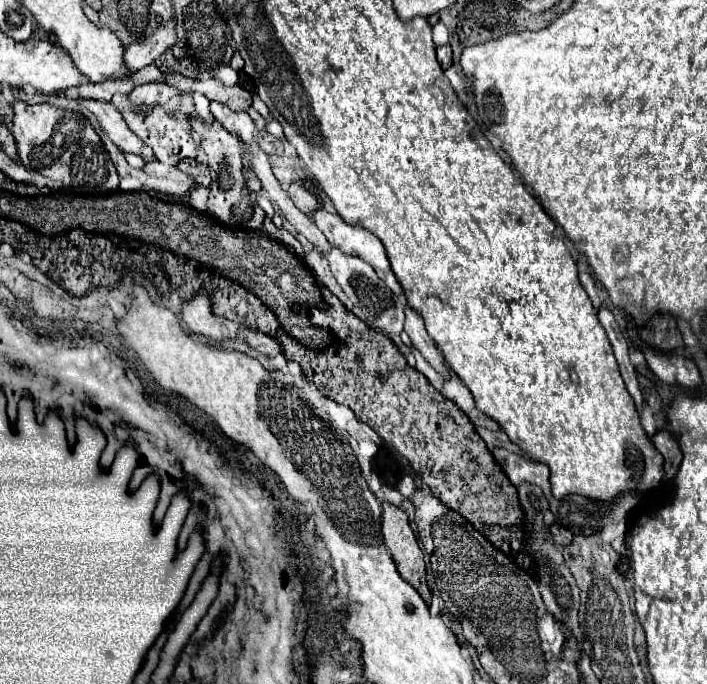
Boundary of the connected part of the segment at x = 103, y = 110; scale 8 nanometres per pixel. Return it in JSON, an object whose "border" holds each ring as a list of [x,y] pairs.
{"border":[[[79,99],[83,107],[87,107],[99,121],[101,129],[109,135],[109,139],[123,151],[123,153],[141,153],[143,141],[127,127],[121,113],[109,101],[95,101],[95,99]]]}

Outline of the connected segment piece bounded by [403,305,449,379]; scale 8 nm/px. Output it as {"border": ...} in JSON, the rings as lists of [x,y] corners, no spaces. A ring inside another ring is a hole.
{"border":[[[405,305],[405,333],[409,335],[411,343],[419,349],[419,353],[429,361],[429,365],[439,371],[441,375],[445,375],[445,379],[449,379],[449,373],[447,373],[447,363],[443,359],[443,355],[439,353],[439,349],[435,347],[433,339],[427,335],[425,331],[425,325],[423,325],[423,319],[419,317],[419,313],[415,309],[411,309],[409,305]]]}

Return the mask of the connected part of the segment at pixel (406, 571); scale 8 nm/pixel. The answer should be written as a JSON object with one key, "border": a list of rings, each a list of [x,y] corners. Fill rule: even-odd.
{"border":[[[383,501],[383,517],[381,517],[381,533],[383,543],[391,551],[391,557],[397,565],[399,575],[417,589],[425,603],[431,601],[431,591],[425,581],[425,561],[423,551],[417,545],[415,533],[409,527],[407,513],[399,507]]]}

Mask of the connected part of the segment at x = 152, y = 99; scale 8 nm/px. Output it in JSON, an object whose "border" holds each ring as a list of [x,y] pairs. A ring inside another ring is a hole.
{"border":[[[145,83],[145,85],[137,85],[129,99],[133,103],[135,109],[139,109],[143,103],[145,107],[155,107],[155,105],[163,105],[165,101],[171,101],[173,97],[177,97],[181,91],[173,85],[167,83]]]}

